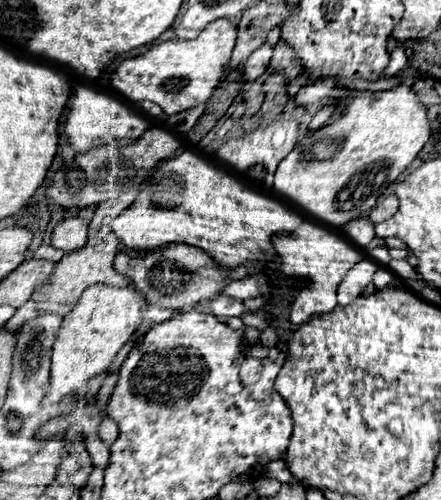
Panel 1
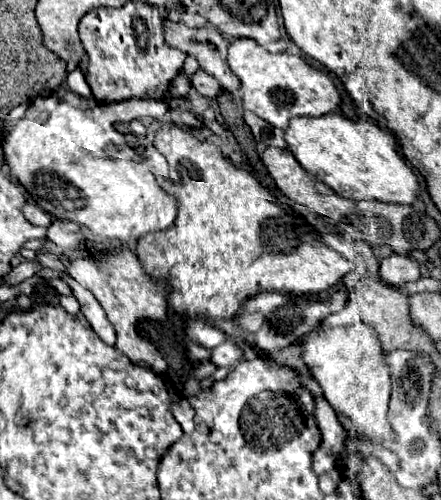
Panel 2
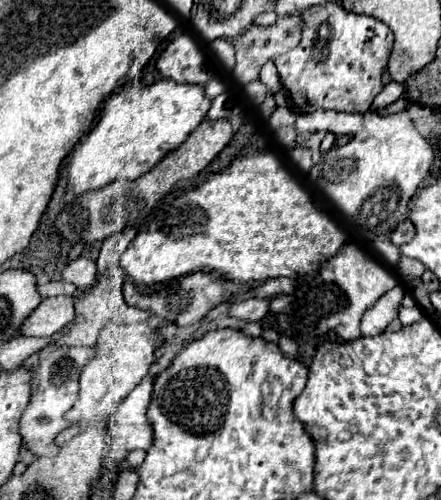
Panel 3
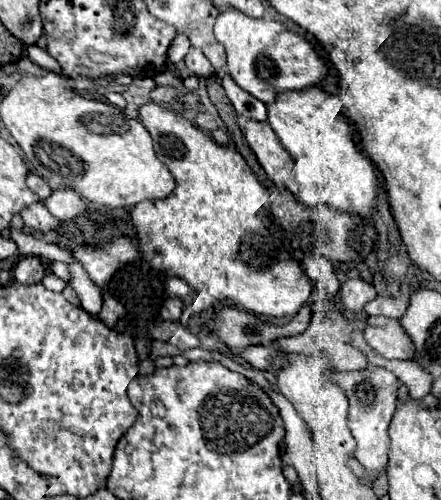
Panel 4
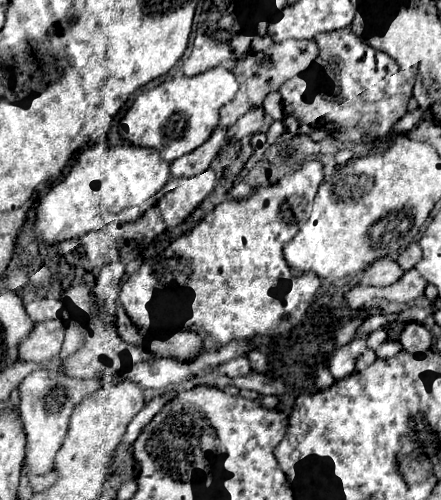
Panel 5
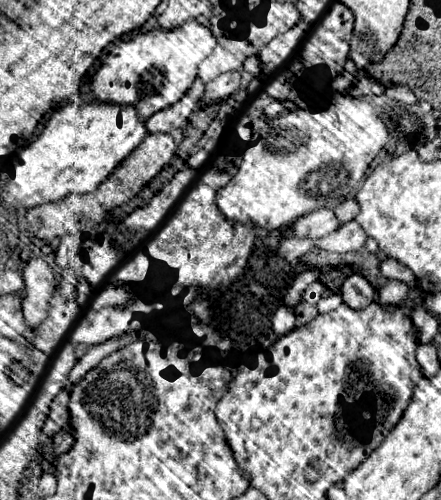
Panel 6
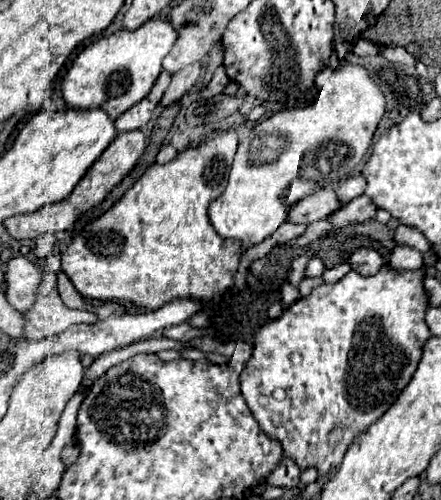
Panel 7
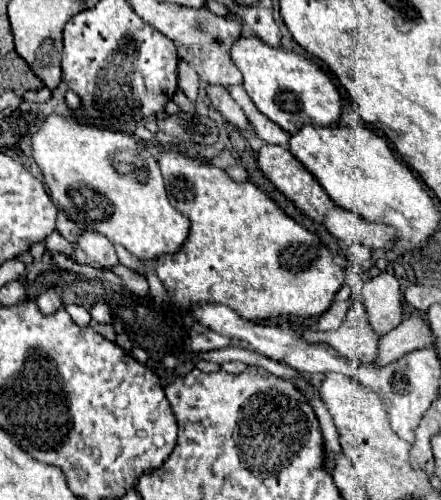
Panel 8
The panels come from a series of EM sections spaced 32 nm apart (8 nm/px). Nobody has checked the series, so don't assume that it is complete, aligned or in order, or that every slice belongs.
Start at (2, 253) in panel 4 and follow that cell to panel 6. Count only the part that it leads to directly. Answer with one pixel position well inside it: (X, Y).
(390, 269)

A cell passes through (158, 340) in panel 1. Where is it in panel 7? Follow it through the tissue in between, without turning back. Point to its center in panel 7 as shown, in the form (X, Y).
(159, 456)

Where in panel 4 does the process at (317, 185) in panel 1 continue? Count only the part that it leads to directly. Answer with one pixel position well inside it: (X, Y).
(79, 143)

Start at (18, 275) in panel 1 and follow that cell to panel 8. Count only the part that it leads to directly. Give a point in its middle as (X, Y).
(413, 333)

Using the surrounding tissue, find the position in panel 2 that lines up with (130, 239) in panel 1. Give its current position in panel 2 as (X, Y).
(326, 279)

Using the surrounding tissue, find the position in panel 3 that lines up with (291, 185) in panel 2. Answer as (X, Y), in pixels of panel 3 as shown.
(195, 160)

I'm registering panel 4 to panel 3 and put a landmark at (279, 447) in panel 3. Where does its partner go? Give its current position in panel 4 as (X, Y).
(145, 453)

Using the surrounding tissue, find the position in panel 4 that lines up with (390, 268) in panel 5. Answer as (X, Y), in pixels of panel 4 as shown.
(60, 200)

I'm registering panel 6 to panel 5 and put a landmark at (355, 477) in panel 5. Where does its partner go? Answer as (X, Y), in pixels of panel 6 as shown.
(297, 439)

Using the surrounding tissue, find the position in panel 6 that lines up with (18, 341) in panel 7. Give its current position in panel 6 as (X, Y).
(36, 353)

